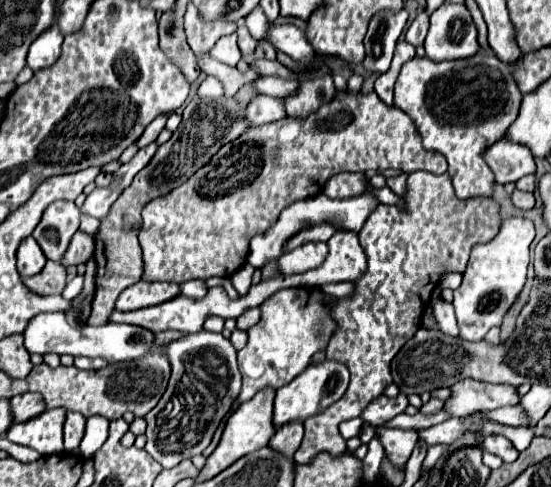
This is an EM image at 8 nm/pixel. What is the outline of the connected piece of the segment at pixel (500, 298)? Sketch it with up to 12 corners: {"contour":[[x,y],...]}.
{"contour":[[505,219],[475,245],[453,307],[481,341],[527,279],[535,227]]}

